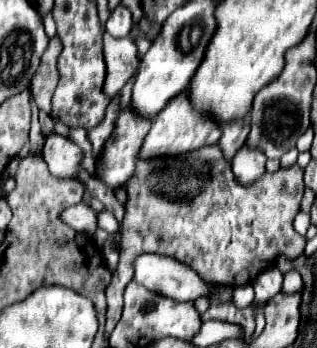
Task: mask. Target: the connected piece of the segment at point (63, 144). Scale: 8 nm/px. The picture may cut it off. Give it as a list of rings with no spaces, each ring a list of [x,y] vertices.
[[[49,133],[43,145],[43,159],[55,179],[75,179],[83,159],[83,149],[67,137]]]

